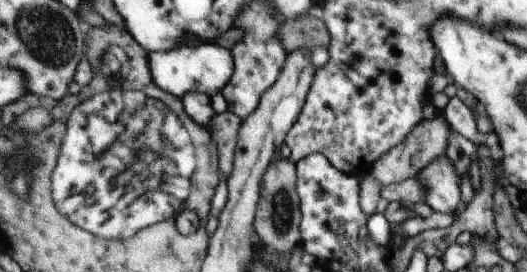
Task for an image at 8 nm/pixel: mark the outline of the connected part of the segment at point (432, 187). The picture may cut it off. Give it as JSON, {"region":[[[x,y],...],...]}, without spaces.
{"region":[[[439,156],[429,166],[425,166],[416,174],[419,182],[425,188],[425,202],[435,211],[455,215],[455,210],[461,202],[459,176],[449,158]]]}

